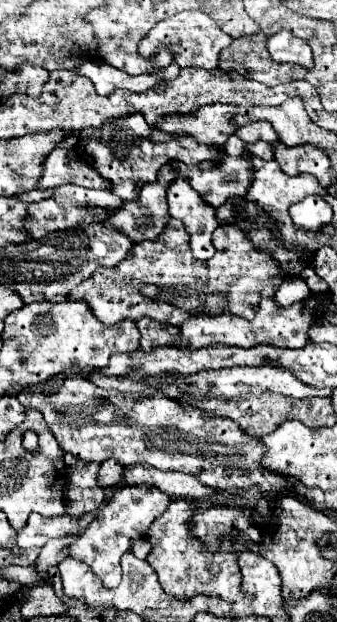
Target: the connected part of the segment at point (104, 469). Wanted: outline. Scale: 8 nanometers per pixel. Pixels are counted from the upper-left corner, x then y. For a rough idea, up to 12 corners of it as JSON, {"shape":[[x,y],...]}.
{"shape":[[105,460],[99,471],[99,486],[117,486],[123,466],[115,460]]}

